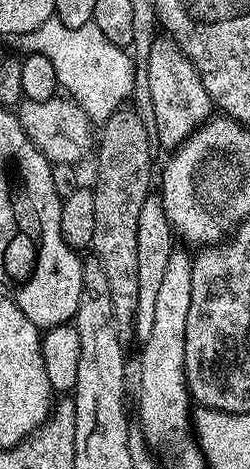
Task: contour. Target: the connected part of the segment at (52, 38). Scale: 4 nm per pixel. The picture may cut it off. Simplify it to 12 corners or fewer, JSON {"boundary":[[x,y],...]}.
{"boundary":[[52,16],[18,35],[102,124],[135,90],[135,62],[94,22]]}

